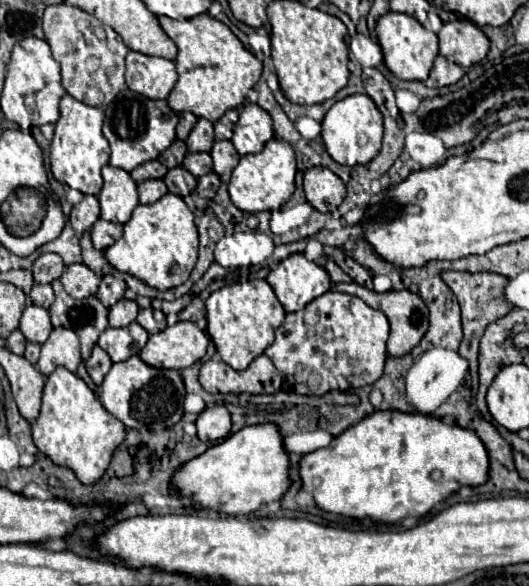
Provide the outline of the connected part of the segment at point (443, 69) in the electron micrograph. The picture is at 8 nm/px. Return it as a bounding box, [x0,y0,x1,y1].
[430,57,464,87]

